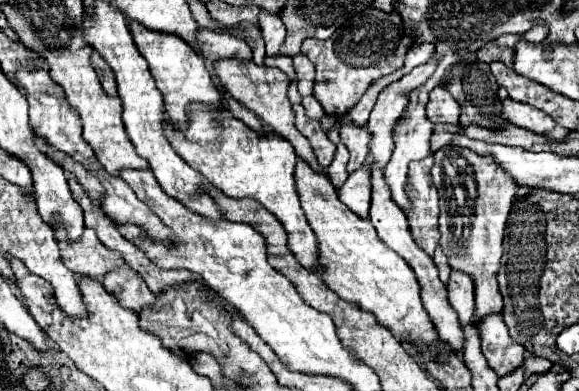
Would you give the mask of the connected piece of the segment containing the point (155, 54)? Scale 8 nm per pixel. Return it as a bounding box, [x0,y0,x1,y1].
[128,23,222,129]

